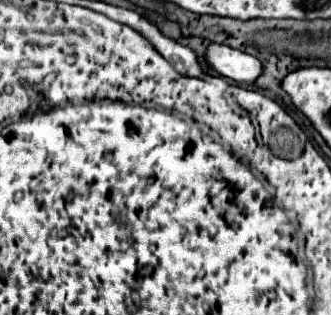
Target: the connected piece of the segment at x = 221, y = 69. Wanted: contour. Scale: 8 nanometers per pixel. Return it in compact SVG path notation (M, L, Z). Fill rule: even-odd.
M221 44L209 46L207 62L217 74L237 84L255 84L263 74L263 62L259 58Z

